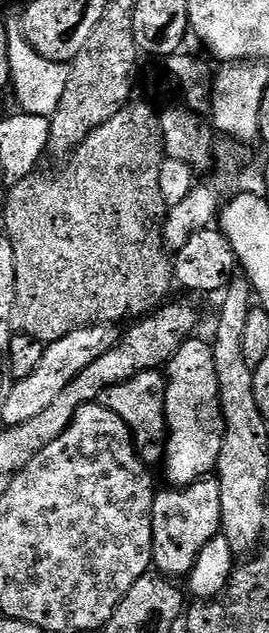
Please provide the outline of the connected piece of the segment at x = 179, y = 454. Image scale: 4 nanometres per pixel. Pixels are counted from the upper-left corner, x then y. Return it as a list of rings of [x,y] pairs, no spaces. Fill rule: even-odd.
[[[200,336],[188,338],[167,364],[165,383],[165,460],[163,471],[174,487],[190,486],[217,469],[223,423],[219,376],[215,376],[212,345]]]

